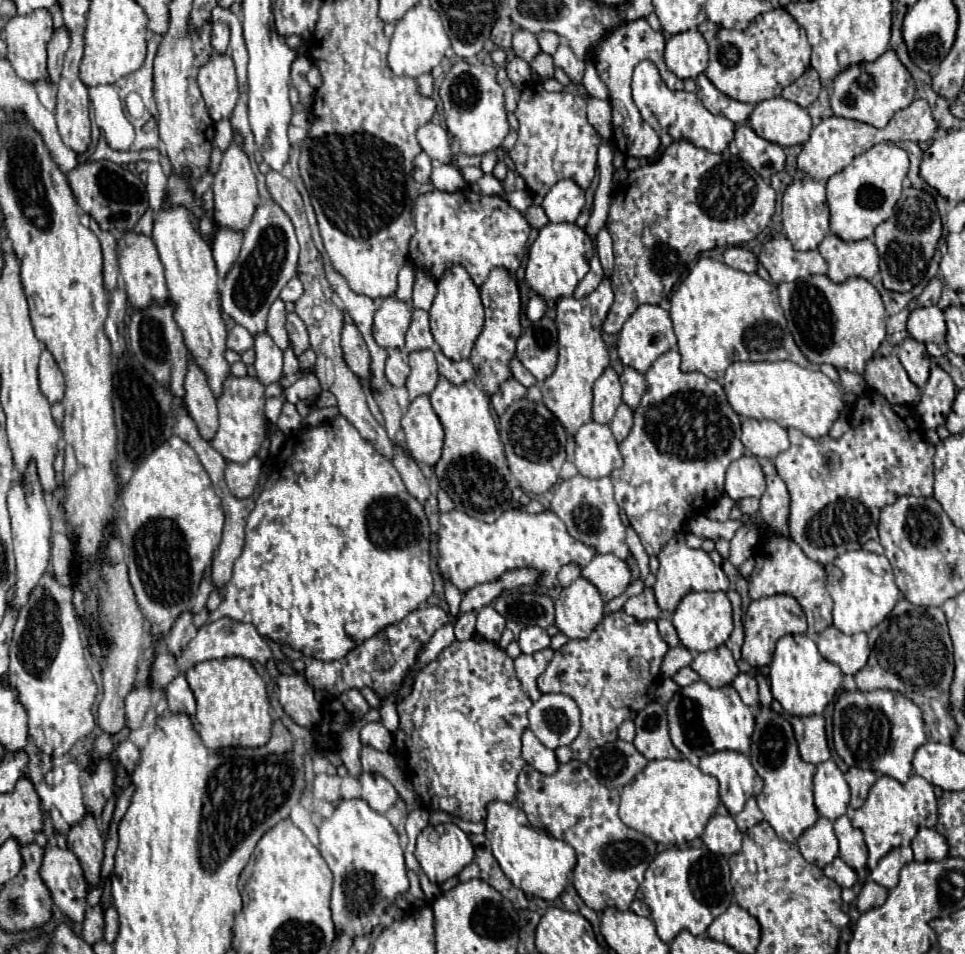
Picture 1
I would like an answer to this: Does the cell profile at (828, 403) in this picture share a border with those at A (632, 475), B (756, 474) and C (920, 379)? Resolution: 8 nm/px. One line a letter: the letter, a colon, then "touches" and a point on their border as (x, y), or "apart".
A: touches (729, 403)
B: apart
C: apart

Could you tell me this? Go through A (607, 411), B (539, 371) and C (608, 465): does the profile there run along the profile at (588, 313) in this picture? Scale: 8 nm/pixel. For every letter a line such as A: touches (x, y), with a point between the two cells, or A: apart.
A: touches (592, 392)
B: touches (557, 350)
C: touches (581, 426)

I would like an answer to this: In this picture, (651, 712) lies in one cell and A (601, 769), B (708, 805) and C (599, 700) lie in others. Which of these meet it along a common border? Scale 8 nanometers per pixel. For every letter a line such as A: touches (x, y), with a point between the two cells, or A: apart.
A: touches (640, 752)
B: touches (665, 758)
C: touches (643, 708)

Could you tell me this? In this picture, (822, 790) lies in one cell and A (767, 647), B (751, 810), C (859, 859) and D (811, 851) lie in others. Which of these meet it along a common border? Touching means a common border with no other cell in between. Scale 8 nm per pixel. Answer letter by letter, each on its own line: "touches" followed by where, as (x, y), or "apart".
A: apart
B: apart
C: touches (840, 816)
D: touches (826, 818)

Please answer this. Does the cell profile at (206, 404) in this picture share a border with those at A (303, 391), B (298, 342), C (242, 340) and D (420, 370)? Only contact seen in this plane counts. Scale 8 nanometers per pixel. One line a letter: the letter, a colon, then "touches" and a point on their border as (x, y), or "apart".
A: apart
B: apart
C: apart
D: apart

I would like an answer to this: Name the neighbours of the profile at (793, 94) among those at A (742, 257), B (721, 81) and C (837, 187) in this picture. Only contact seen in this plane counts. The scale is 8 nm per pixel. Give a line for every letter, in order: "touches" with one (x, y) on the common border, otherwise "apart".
A: apart
B: touches (795, 79)
C: apart

